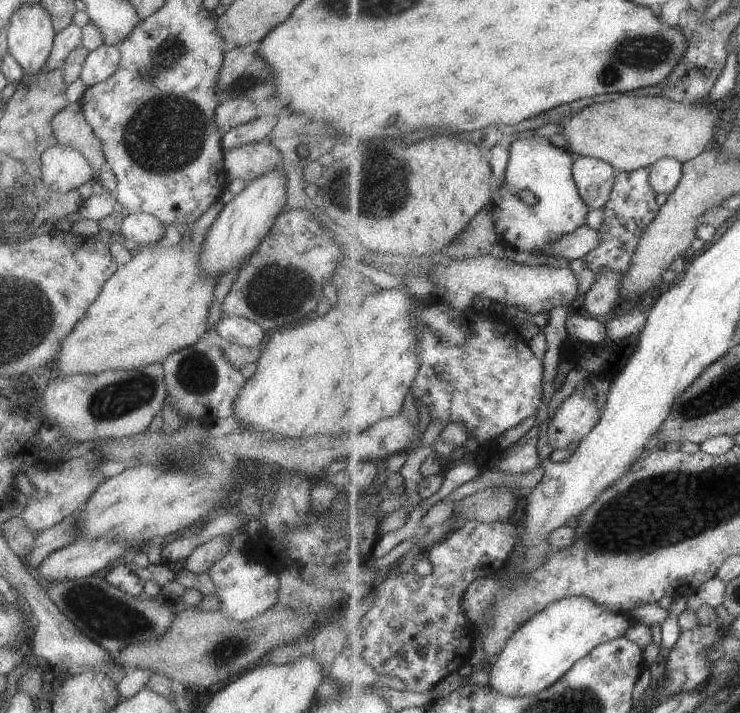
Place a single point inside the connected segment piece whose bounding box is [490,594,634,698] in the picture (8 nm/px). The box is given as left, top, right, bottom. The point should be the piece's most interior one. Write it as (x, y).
(550, 644)

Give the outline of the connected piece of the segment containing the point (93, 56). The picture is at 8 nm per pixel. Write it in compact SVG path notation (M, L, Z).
M105 43L88 51L78 76L79 80L86 87L105 80L110 74L114 74L114 70L117 70L120 54L118 46Z

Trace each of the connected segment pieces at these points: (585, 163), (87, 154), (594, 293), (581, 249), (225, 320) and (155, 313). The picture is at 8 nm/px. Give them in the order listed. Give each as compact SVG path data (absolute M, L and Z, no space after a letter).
M581 156L573 165L573 174L585 202L591 208L603 209L618 175L615 166L593 156Z
M80 102L69 103L51 118L51 128L57 143L77 150L95 174L105 164L101 143L85 120Z
M607 272L603 276L596 276L589 290L584 294L583 308L586 314L594 319L609 320L618 311L620 290L619 280L622 282L621 272Z
M585 225L571 234L566 234L563 238L557 238L542 251L533 251L533 253L546 253L555 258L565 258L565 260L571 261L575 258L583 259L589 252L593 252L599 244L601 244L599 230Z
M237 315L221 316L214 329L221 338L239 346L261 346L264 330L255 322Z
M188 243L179 246L140 246L132 252L129 262L118 265L105 281L97 298L87 306L81 317L59 346L55 365L60 375L99 374L105 370L131 370L148 364L161 364L177 349L195 344L207 331L207 310L211 304L215 280L199 272L200 247Z

